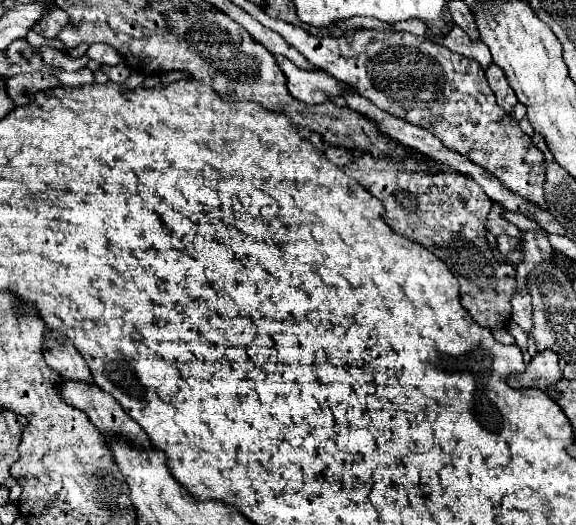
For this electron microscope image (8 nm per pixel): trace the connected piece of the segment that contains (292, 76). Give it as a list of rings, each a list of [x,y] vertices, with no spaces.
[[[276,57],[276,61],[286,73],[290,95],[302,103],[324,103],[328,97],[336,97],[338,91],[342,91],[342,83],[338,83],[338,79],[334,79],[332,75],[326,75],[322,71],[302,71],[294,67],[288,59]]]

